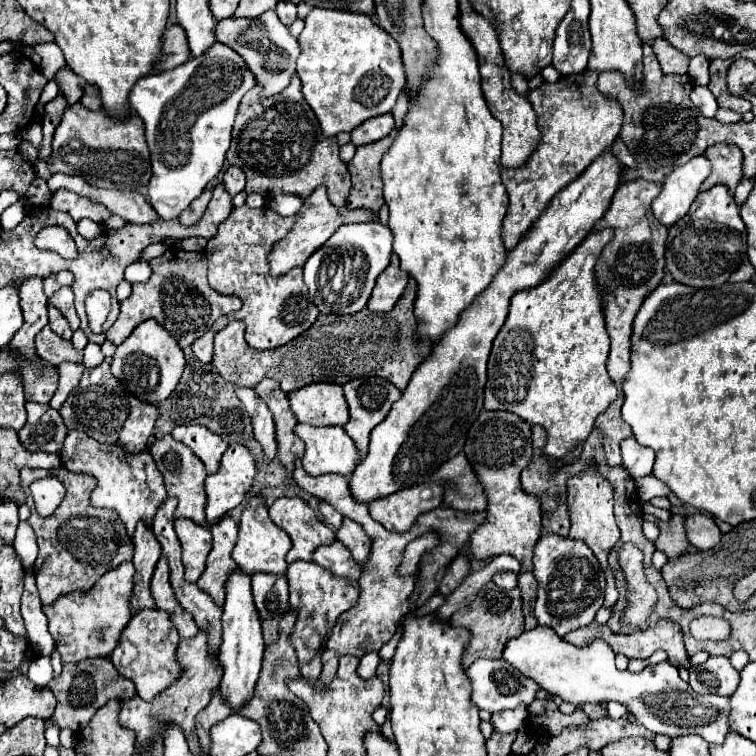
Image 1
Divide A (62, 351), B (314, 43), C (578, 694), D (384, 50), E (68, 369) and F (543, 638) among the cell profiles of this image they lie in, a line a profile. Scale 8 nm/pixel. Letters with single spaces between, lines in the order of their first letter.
A
B D
C F
E

